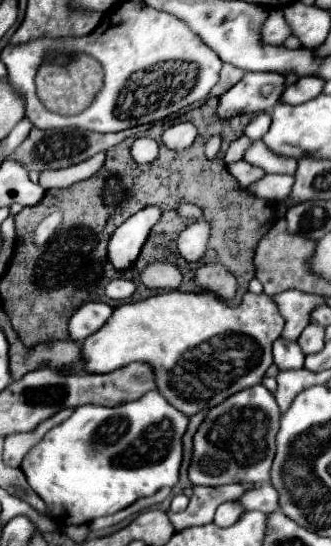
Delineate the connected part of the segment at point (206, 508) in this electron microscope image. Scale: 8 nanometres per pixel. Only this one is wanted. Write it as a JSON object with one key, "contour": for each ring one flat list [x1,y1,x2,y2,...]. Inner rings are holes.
{"contour":[[222,485,222,487,194,487,194,495,190,497,188,507,182,513,166,511,174,529,188,529,196,525,212,523,214,511,224,501,240,499,246,493,244,485]]}

